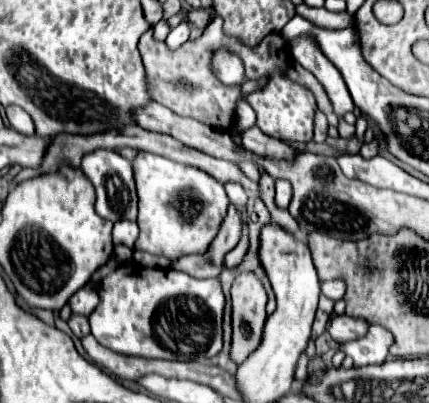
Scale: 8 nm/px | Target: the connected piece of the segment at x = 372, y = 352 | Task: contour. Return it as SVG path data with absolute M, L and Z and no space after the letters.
M370 324L366 336L350 342L342 342L340 350L354 360L354 366L370 366L382 364L388 356L390 346L394 344L394 336L382 328L380 324Z

